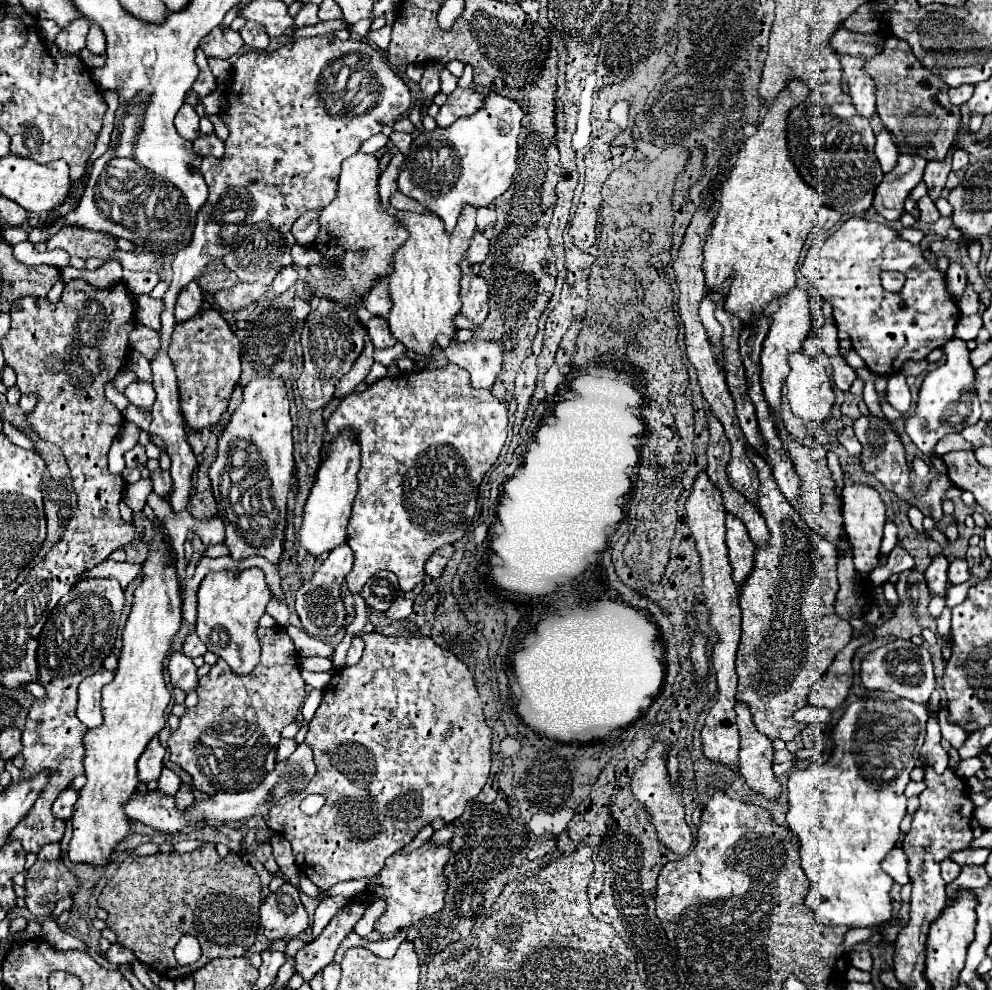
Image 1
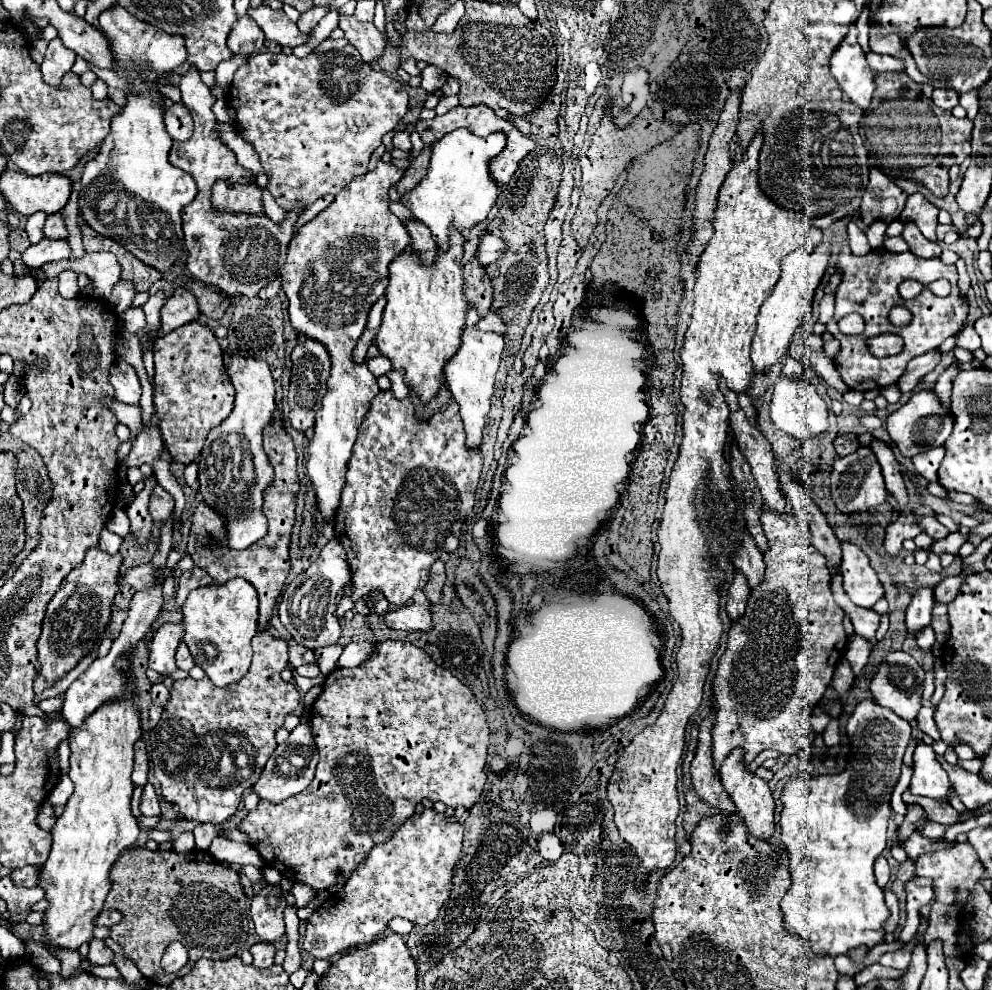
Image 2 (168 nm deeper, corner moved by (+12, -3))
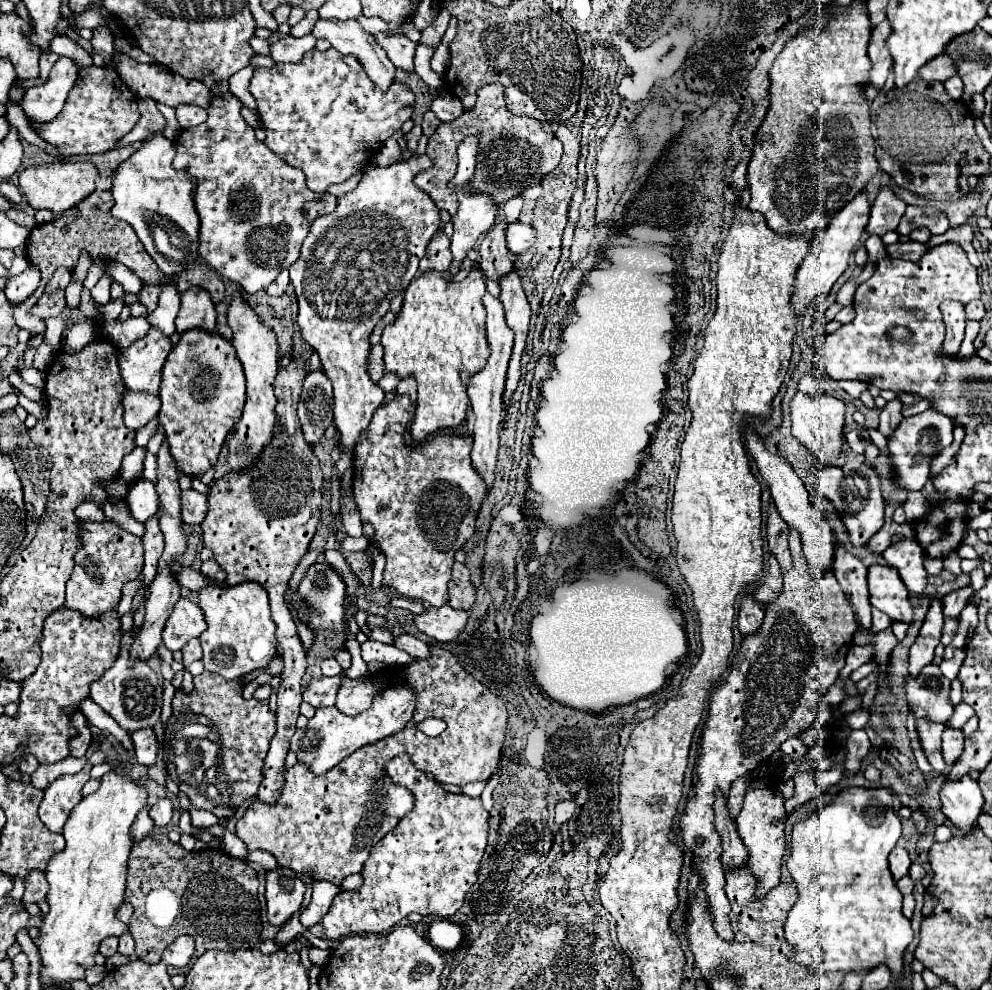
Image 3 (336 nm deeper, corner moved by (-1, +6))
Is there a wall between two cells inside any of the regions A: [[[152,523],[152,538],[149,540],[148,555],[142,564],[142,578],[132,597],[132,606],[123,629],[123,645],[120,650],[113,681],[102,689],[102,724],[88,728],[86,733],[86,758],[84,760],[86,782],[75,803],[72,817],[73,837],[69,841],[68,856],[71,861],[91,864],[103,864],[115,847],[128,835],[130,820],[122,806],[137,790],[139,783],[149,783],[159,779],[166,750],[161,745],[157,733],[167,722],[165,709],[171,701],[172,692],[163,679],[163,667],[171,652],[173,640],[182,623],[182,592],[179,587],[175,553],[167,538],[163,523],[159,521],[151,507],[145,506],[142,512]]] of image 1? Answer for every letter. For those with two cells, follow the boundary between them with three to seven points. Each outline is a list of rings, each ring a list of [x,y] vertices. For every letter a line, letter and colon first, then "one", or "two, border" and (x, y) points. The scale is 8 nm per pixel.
A: two, border (156, 736), (146, 745), (135, 763), (137, 777), (140, 782)

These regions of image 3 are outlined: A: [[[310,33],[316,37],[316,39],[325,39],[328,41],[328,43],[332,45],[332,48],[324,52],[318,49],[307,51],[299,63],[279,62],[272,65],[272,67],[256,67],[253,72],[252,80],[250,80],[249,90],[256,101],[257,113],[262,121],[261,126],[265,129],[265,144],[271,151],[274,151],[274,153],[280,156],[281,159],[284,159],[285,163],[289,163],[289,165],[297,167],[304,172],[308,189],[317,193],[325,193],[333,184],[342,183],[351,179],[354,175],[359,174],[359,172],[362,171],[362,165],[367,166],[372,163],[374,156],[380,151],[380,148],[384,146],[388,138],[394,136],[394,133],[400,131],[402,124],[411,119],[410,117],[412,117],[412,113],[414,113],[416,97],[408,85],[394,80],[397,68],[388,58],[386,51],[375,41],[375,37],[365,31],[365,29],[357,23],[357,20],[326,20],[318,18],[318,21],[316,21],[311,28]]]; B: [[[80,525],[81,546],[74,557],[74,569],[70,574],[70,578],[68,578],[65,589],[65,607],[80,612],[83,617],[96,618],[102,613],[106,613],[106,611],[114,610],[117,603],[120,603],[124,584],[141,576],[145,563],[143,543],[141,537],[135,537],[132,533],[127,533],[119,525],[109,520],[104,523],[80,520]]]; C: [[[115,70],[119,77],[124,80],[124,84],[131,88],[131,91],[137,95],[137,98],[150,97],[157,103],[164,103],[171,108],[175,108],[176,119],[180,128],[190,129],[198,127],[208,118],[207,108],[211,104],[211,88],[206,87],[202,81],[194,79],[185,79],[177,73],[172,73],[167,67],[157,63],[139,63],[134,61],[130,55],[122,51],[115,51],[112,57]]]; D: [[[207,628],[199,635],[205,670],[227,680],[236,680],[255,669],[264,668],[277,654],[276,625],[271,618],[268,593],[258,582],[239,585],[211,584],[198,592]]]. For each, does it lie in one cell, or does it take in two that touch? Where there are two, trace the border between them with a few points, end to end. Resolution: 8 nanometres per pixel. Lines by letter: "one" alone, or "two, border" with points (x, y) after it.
A: two, border (332, 48), (344, 54), (353, 54), (367, 76), (381, 90), (385, 90), (394, 81)
B: one
C: two, border (174, 107), (181, 103), (194, 103), (205, 109)
D: one

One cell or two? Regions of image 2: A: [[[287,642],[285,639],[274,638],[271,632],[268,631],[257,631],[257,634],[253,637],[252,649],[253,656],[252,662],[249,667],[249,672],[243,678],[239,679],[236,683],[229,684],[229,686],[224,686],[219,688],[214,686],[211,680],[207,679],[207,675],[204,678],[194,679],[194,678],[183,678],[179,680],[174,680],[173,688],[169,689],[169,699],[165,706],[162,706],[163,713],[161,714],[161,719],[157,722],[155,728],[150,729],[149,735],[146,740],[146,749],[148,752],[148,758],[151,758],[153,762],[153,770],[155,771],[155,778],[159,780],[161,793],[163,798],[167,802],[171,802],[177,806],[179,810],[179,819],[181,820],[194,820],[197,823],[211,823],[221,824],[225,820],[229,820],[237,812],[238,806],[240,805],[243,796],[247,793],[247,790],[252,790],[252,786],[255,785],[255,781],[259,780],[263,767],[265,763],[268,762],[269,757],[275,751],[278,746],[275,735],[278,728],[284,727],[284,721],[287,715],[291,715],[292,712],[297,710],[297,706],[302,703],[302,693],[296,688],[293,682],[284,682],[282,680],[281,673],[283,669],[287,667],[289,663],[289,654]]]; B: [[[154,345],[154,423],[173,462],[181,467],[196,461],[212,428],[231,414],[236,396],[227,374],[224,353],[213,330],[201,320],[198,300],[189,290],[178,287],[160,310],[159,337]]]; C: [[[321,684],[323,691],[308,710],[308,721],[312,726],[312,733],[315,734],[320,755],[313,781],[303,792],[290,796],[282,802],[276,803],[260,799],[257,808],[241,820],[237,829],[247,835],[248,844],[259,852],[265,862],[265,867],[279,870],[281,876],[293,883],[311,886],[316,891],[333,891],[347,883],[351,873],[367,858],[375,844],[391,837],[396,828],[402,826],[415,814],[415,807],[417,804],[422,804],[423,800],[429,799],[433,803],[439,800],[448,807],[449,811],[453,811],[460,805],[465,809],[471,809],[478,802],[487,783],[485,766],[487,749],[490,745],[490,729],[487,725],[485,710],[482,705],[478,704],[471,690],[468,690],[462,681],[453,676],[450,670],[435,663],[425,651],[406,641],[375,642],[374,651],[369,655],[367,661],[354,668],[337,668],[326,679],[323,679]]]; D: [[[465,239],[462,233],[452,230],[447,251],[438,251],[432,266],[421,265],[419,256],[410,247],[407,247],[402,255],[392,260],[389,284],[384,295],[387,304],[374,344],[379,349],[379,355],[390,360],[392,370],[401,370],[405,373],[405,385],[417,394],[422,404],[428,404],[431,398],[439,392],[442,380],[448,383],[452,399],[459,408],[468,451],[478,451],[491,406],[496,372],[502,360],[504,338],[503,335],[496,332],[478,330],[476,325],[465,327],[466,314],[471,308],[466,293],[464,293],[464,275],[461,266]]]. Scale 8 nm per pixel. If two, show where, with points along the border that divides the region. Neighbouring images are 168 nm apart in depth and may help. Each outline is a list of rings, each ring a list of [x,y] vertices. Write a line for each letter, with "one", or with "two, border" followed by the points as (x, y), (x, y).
A: one
B: two, border (200, 320), (189, 321), (167, 333), (159, 335)
C: one
D: two, border (464, 326), (456, 354), (443, 366), (444, 379)

